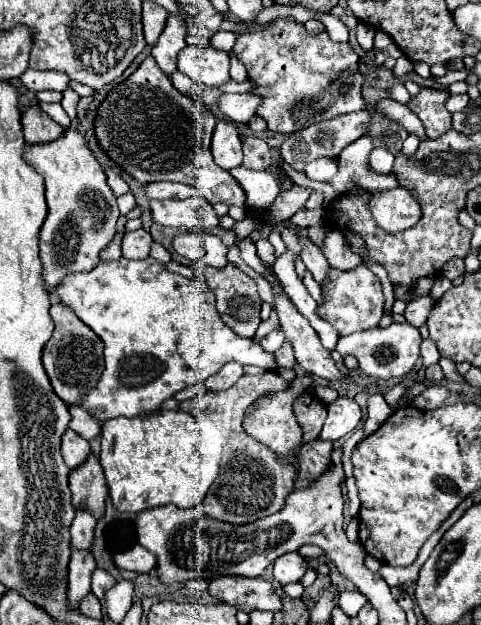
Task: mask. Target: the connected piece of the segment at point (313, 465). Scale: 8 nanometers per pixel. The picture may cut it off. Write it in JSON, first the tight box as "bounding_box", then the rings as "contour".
{"bounding_box":[294,440,334,488],"contour":[[[312,440],[306,446],[302,446],[300,468],[298,468],[298,478],[294,488],[310,486],[322,472],[330,468],[332,448],[334,448],[334,442],[328,442],[328,440]]]}

